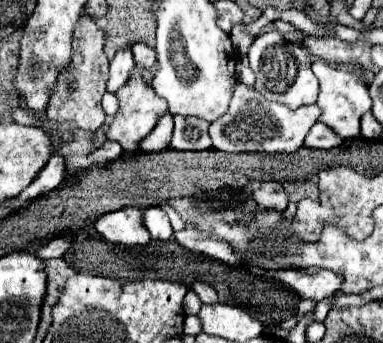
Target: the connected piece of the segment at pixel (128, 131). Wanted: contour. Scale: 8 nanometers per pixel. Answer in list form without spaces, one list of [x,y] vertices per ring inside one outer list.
[[[135,66],[131,70],[131,74],[129,74],[129,80],[115,92],[117,98],[121,100],[121,110],[115,114],[115,118],[113,118],[113,122],[111,122],[111,126],[107,130],[109,140],[119,142],[121,148],[127,150],[127,152],[137,152],[139,150],[139,146],[137,146],[139,140],[143,140],[155,128],[157,120],[167,112],[167,100],[163,100],[163,98],[159,98],[155,94],[151,84],[147,84],[143,80],[141,72],[145,72],[145,68]]]

